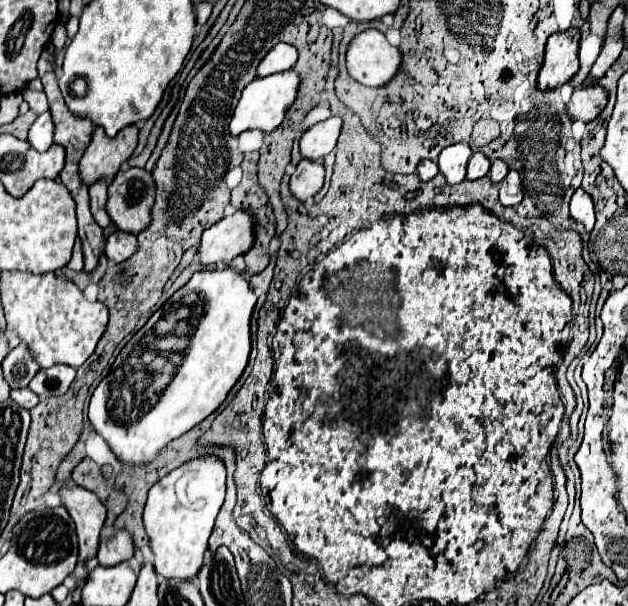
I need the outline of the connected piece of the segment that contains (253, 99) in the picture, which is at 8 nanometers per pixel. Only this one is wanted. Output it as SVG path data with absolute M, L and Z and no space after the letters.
M294 70L272 74L272 76L266 76L266 78L256 78L254 82L250 82L244 88L242 98L240 98L240 102L234 110L234 116L230 120L230 132L234 136L238 136L244 130L254 130L254 128L258 128L262 132L276 130L282 124L290 106L294 104L296 94L298 94L298 86L300 86L300 76Z

